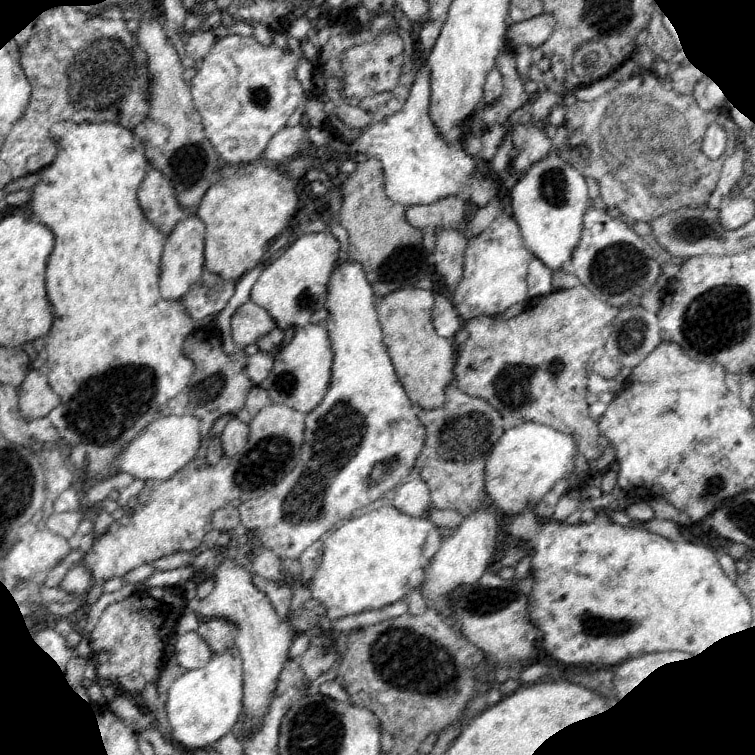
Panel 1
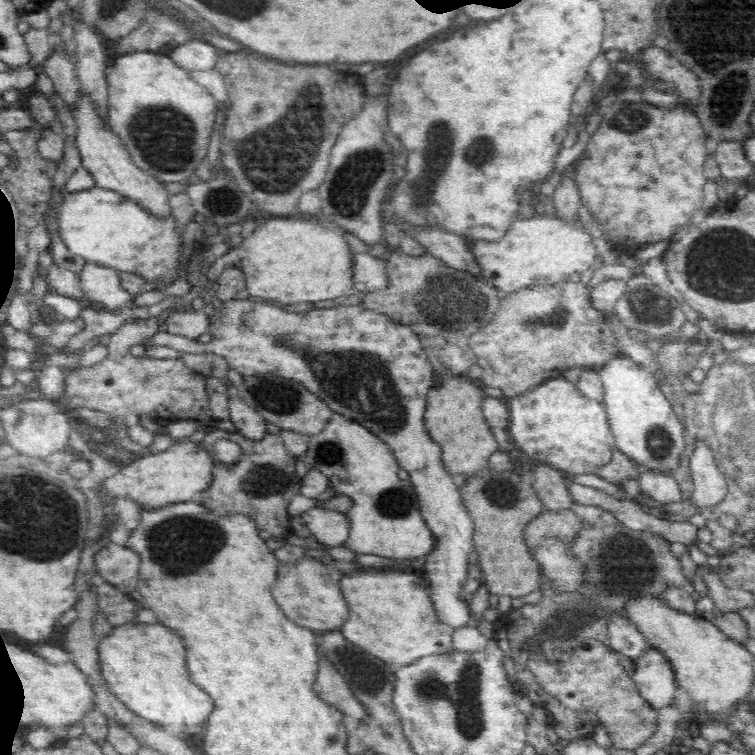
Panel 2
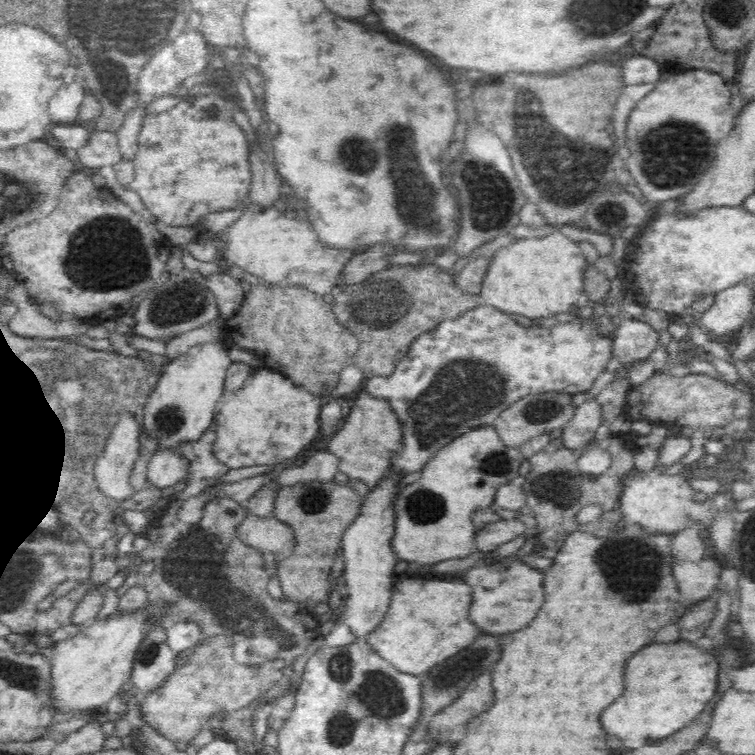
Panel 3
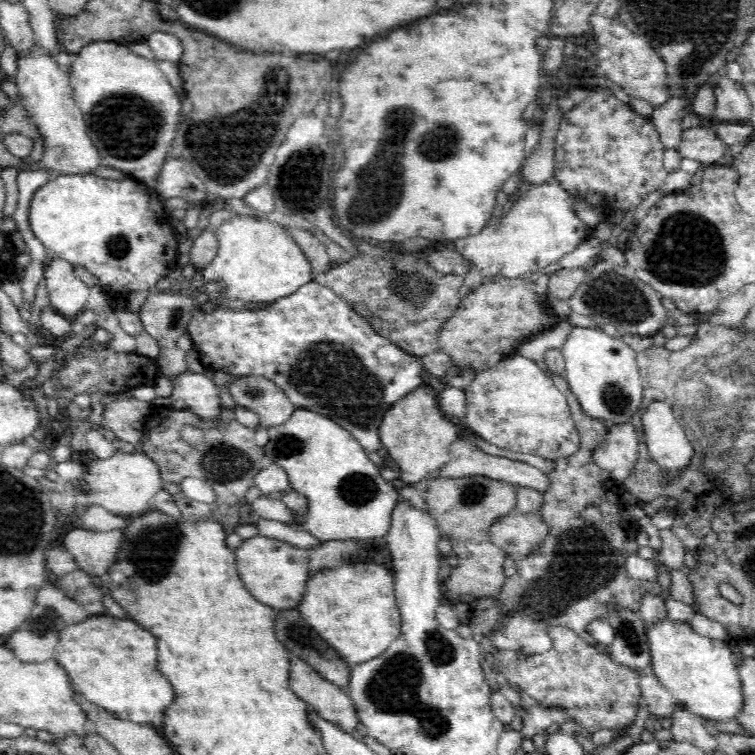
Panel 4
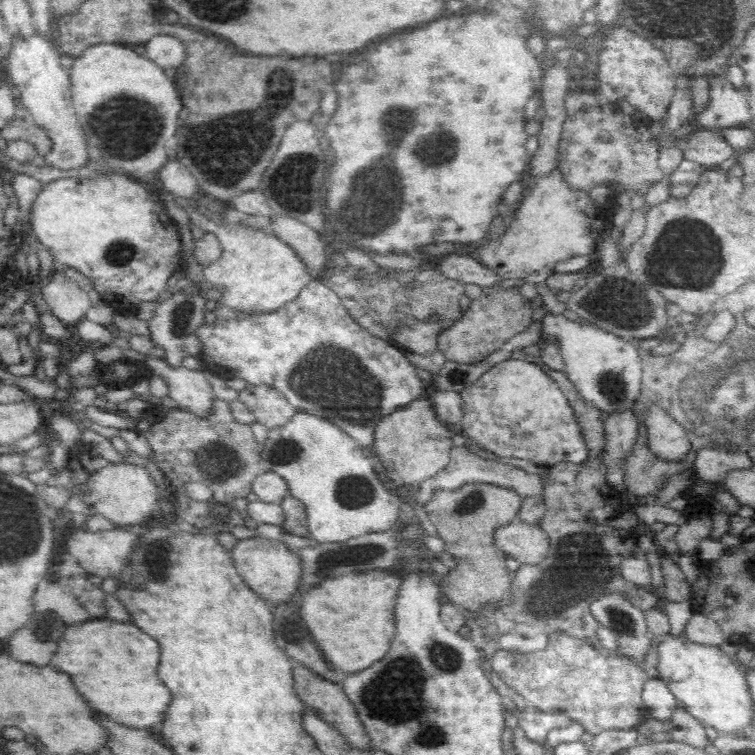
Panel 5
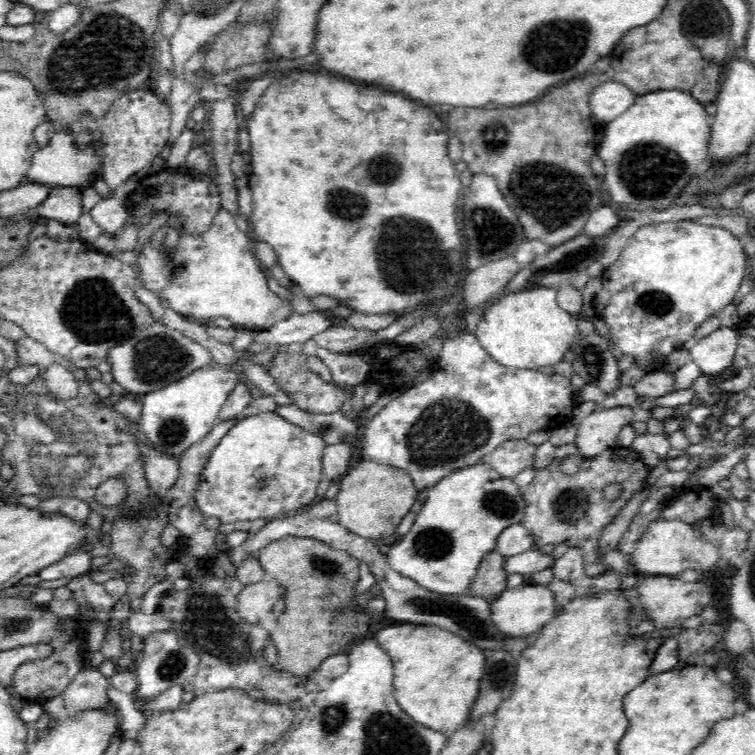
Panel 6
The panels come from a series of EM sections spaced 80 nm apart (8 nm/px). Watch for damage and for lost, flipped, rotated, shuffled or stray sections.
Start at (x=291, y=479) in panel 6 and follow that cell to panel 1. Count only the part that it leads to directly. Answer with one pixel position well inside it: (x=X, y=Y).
(x=495, y=275)

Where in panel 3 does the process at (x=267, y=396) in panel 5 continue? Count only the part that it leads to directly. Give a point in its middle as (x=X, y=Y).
(x=537, y=414)

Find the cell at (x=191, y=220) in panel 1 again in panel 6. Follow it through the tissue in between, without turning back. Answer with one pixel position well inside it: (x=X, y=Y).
(x=518, y=613)

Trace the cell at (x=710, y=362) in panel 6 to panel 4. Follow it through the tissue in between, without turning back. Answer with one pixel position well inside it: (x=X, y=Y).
(x=69, y=295)

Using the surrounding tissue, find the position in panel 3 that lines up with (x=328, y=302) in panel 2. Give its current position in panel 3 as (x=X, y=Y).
(x=501, y=307)

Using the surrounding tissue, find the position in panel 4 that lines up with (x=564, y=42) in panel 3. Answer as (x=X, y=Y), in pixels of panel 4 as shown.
(x=239, y=16)

